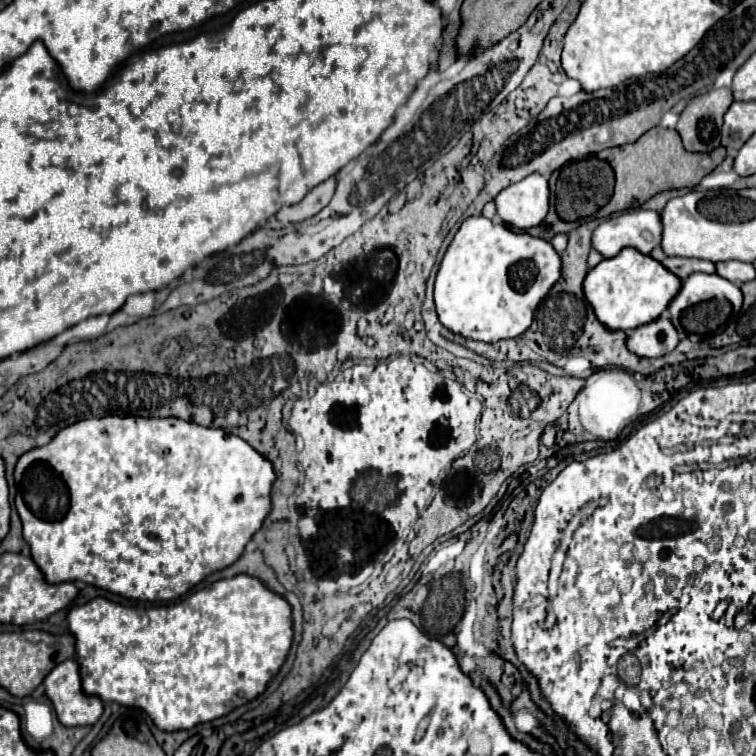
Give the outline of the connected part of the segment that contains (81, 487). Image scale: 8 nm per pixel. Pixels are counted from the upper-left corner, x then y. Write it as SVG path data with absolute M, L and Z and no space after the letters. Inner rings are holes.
M105 416L105 418L89 418L89 420L81 420L81 422L75 422L73 426L65 426L65 430L59 430L53 440L41 448L33 448L29 452L25 452L19 460L17 460L17 466L13 470L13 478L15 478L15 484L19 488L19 500L15 500L15 506L17 506L17 512L21 516L21 522L23 522L23 538L25 542L29 544L31 548L31 556L33 560L37 562L41 574L45 574L45 580L47 582L75 582L75 580L81 580L85 584L91 584L91 586L97 586L101 590L107 590L107 592L113 592L113 594L121 594L125 598L131 598L131 600L145 600L145 602L169 602L169 600L177 600L181 598L183 594L187 594L195 584L199 584L205 576L233 564L241 554L243 554L243 548L245 544L251 540L251 536L261 528L265 516L269 514L271 510L271 486L275 482L275 472L273 472L273 466L269 460L265 460L259 452L255 452L245 440L241 440L239 436L233 436L225 430L219 430L219 428L205 428L205 426L199 426L195 422L185 422L181 418L139 418L139 416Z

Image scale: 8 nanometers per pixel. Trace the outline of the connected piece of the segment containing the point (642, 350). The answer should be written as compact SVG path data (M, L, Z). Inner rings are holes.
M665 310L653 322L635 328L625 344L629 346L629 352L641 358L661 358L679 344L679 336L669 320L669 312Z

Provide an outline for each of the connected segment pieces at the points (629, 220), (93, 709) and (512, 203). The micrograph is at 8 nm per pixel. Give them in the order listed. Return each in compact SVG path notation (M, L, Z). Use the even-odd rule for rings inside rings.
M627 210L603 220L591 238L591 248L603 258L613 258L621 248L637 248L649 254L661 244L661 218L655 210Z
M75 660L57 664L43 684L47 698L53 702L57 720L63 726L93 726L103 714L101 700L83 694L79 664Z
M531 174L515 184L509 184L495 196L495 206L501 220L519 230L541 224L549 212L547 178Z

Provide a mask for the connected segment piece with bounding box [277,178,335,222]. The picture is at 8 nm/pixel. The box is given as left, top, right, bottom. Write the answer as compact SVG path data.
M329 178L319 186L315 186L301 202L281 208L277 216L283 222L303 222L305 218L311 218L317 212L321 212L329 204L333 192L335 192L335 178Z

